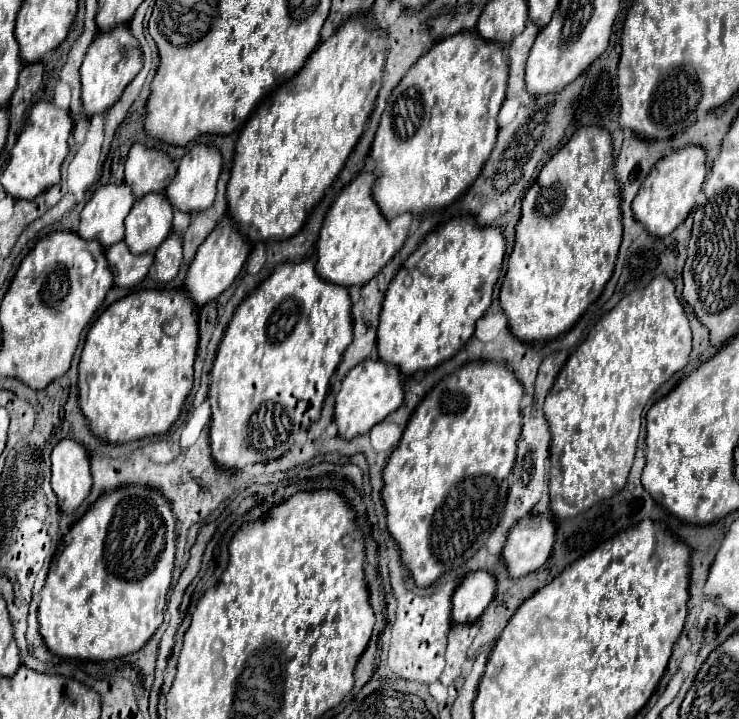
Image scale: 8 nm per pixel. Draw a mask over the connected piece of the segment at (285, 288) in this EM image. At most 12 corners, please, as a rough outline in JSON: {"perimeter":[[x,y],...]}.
{"perimeter":[[280,263],[210,371],[226,469],[320,419],[352,343],[348,289]]}

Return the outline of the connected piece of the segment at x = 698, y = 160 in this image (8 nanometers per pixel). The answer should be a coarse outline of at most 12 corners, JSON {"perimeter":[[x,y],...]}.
{"perimeter":[[690,143],[654,165],[632,203],[656,237],[694,209],[706,153]]}

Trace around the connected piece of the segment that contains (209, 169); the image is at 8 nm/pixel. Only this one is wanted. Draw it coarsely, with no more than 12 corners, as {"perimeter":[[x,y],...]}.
{"perimeter":[[196,143],[166,197],[192,213],[214,203],[222,159]]}

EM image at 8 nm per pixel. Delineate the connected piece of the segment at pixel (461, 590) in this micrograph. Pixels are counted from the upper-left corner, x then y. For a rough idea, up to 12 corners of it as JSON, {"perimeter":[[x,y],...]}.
{"perimeter":[[474,571],[454,591],[452,613],[484,613],[496,577]]}

